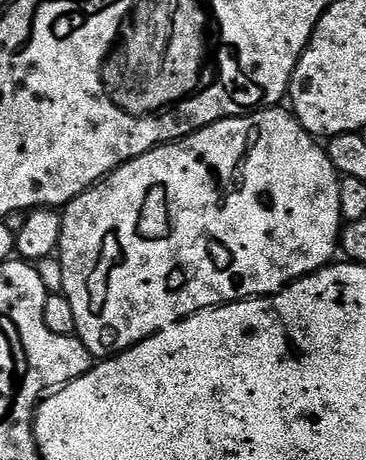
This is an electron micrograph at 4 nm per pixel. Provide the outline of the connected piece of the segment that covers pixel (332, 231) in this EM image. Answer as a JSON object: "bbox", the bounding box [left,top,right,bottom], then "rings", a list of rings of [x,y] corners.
{"bbox":[58,107,342,358],"rings":[[[283,107],[266,108],[250,116],[235,116],[232,120],[219,120],[202,130],[192,132],[183,140],[174,140],[151,148],[146,154],[126,162],[109,176],[93,184],[81,196],[75,196],[62,208],[62,238],[58,259],[62,266],[64,295],[74,310],[76,336],[84,343],[93,358],[111,358],[141,344],[161,328],[177,324],[203,308],[219,308],[222,304],[235,304],[238,300],[251,300],[275,296],[303,276],[319,268],[326,268],[338,256],[342,235],[340,218],[340,181],[342,179],[330,162],[325,145],[311,136],[291,111]]]}

